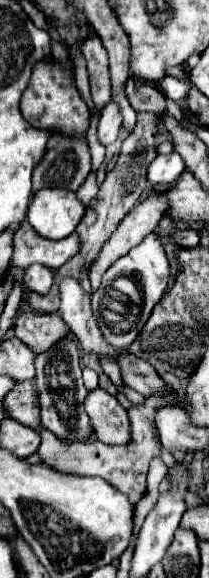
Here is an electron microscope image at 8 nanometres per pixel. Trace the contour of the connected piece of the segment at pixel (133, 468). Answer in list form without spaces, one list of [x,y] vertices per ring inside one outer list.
[[[156,394],[152,398],[146,398],[144,404],[140,406],[132,406],[128,410],[130,416],[130,424],[132,424],[132,440],[128,446],[106,446],[100,440],[92,440],[92,442],[72,442],[72,446],[68,446],[68,442],[60,442],[58,438],[52,438],[52,434],[46,434],[48,430],[42,430],[42,444],[40,444],[40,458],[44,464],[66,472],[66,474],[80,474],[80,476],[102,476],[106,482],[110,482],[112,486],[118,486],[128,498],[130,502],[138,502],[144,492],[146,492],[146,474],[148,474],[148,464],[154,456],[160,454],[158,448],[158,440],[156,440],[156,426],[154,426],[154,412],[160,406],[180,406],[182,402],[180,398],[168,396],[164,398],[164,394]]]

